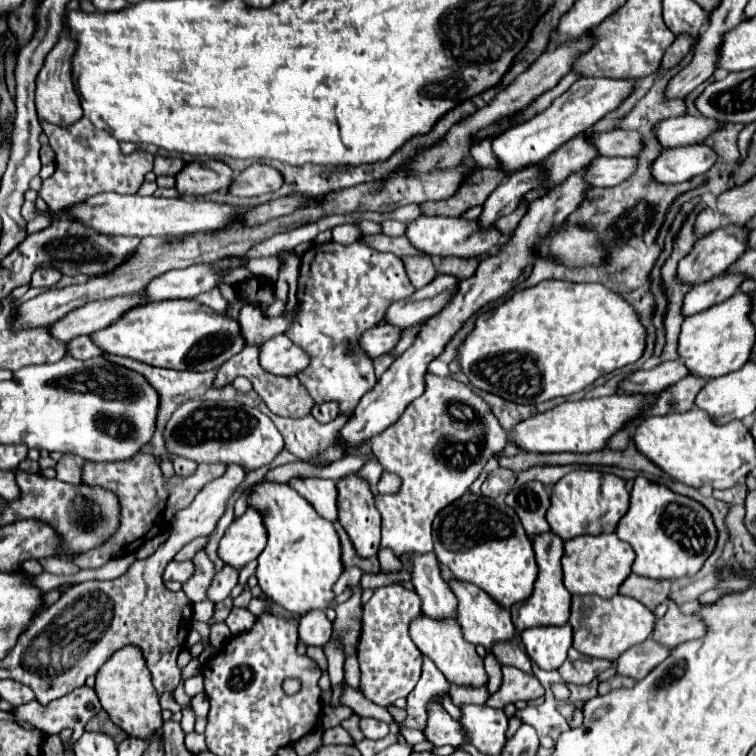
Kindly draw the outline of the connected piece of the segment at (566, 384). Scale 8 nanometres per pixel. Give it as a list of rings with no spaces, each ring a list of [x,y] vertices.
[[[544,280],[506,298],[498,308],[480,314],[472,332],[458,346],[458,364],[462,374],[478,390],[502,396],[516,404],[540,404],[556,396],[568,396],[584,390],[602,374],[636,362],[644,352],[646,332],[638,322],[634,308],[622,296],[602,284],[574,284],[564,280]]]

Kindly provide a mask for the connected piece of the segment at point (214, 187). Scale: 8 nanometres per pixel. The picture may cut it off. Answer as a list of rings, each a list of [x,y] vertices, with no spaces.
[[[190,162],[186,164],[178,174],[176,174],[176,190],[180,196],[204,196],[218,192],[222,188],[222,178],[224,178],[224,188],[228,188],[232,180],[232,170],[218,162],[218,172],[212,170],[212,166],[202,166],[200,162]]]

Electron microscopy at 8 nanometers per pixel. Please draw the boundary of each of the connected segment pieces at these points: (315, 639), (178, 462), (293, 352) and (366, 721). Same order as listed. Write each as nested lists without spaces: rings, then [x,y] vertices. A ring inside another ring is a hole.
[[[310,610],[306,616],[302,616],[298,624],[298,636],[304,644],[324,646],[332,636],[332,622],[326,618],[326,612]]]
[[[176,458],[176,460],[172,460],[172,464],[174,464],[174,470],[176,470],[176,474],[178,474],[180,478],[192,476],[192,474],[194,474],[194,470],[196,470],[196,464],[194,464],[194,462],[190,462],[190,460]]]
[[[274,336],[260,346],[258,362],[270,374],[294,376],[302,368],[306,368],[308,356],[306,352],[300,352],[300,348],[286,336]]]
[[[360,718],[360,730],[370,740],[380,740],[388,734],[388,724],[376,718]]]

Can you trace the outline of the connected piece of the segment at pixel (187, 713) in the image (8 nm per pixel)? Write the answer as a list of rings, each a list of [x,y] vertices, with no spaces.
[[[182,706],[182,730],[186,734],[194,730],[194,720],[196,720],[196,714],[194,714],[192,706]]]

